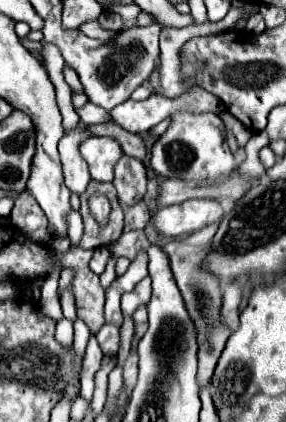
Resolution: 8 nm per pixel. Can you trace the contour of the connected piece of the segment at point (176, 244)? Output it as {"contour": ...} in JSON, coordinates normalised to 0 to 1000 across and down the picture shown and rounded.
{"contour":[[[762,526],[720,536],[699,550],[664,555],[657,564],[608,569],[608,573],[573,583],[573,592],[594,607],[608,664],[622,673],[629,692],[636,692],[643,725],[650,725],[657,744],[671,749],[671,763],[685,768],[685,791],[692,791],[685,796],[692,801],[692,910],[699,910],[699,919],[734,910],[755,858],[762,858],[762,848],[783,829],[797,796],[804,796],[804,777],[776,763],[776,749],[769,749],[769,730],[776,730],[769,668],[748,654],[727,654],[727,645],[713,645],[713,607],[727,607],[727,578],[741,573],[755,540],[762,540]]]}

